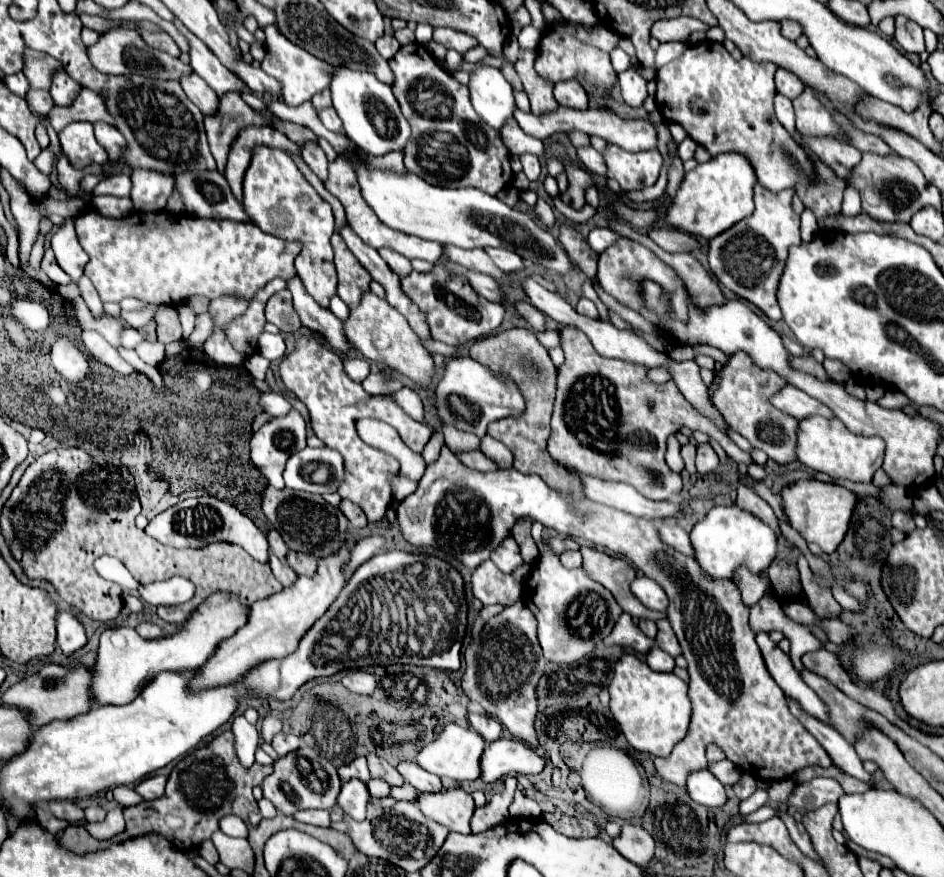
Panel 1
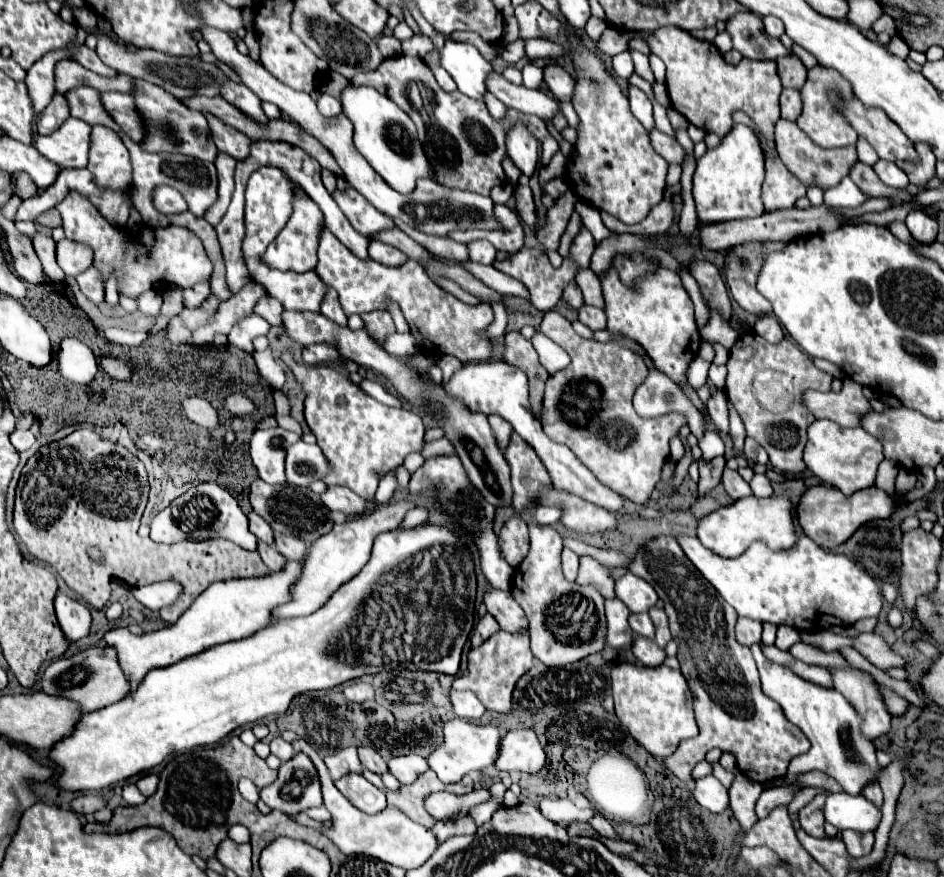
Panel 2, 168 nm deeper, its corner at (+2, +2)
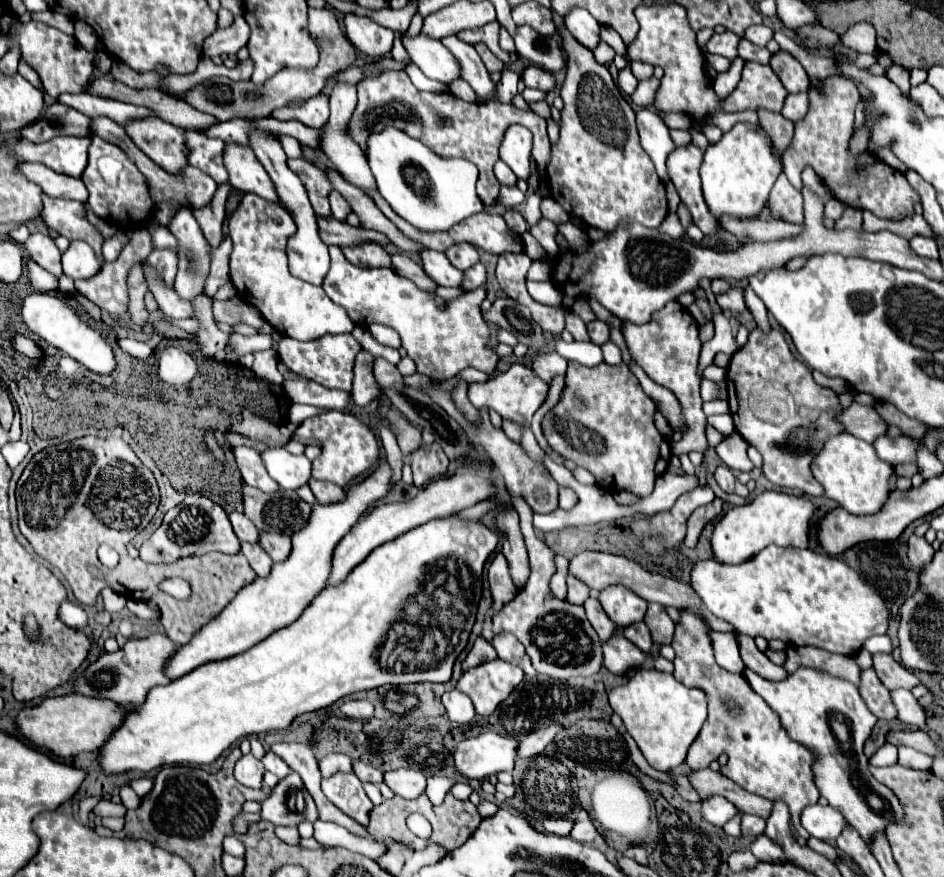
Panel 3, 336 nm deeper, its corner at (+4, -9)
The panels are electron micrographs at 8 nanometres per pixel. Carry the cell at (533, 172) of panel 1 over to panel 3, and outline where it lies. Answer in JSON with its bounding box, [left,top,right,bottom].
[500,125,532,179]

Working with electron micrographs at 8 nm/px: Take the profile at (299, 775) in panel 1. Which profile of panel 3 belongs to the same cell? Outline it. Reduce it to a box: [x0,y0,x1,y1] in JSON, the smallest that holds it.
[260,773,318,827]

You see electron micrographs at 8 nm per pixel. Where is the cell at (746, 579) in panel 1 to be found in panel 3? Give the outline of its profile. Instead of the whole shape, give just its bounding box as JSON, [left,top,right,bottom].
[690,545,890,655]

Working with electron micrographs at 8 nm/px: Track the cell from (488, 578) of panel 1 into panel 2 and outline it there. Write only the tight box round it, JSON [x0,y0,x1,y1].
[484,588,528,634]

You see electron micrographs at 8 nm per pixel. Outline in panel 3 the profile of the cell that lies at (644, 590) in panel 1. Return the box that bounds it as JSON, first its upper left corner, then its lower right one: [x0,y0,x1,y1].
[598,587,648,627]

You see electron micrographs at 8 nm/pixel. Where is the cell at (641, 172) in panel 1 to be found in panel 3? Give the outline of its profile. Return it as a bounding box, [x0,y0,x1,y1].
[548,25,668,231]

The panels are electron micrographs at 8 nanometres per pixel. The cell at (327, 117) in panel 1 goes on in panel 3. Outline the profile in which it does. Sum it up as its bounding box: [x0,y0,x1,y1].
[270,97,330,129]

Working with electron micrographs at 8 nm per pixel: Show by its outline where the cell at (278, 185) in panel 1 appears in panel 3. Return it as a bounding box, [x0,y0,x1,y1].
[228,193,354,341]

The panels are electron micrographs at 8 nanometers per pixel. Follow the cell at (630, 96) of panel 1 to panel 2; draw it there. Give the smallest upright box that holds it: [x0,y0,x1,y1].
[630,86,654,132]

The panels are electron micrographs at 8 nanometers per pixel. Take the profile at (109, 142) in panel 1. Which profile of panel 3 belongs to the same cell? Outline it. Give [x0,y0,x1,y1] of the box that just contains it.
[82,137,152,229]

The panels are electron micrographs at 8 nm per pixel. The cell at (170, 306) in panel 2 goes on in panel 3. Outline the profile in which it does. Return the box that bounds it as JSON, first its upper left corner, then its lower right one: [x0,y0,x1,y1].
[168,207,208,301]

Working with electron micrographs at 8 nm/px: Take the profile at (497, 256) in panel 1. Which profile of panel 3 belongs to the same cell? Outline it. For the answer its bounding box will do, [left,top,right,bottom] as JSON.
[446,243,480,271]

